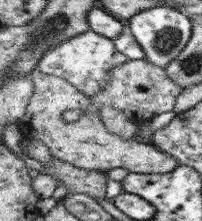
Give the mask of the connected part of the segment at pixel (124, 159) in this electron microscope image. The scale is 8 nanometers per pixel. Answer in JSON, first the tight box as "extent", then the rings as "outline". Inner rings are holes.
{"extent":[24,71,180,174],"outline":[[[34,71],[33,80],[34,94],[26,107],[24,121],[29,122],[33,133],[41,135],[39,139],[56,159],[79,169],[105,173],[110,169],[125,168],[132,173],[165,174],[180,166],[173,156],[157,150],[151,143],[142,142],[137,136],[123,139],[111,134],[101,121],[99,109],[92,107],[88,96],[65,79]],[[74,109],[83,110],[84,114],[77,121],[65,121],[63,114]]]}

